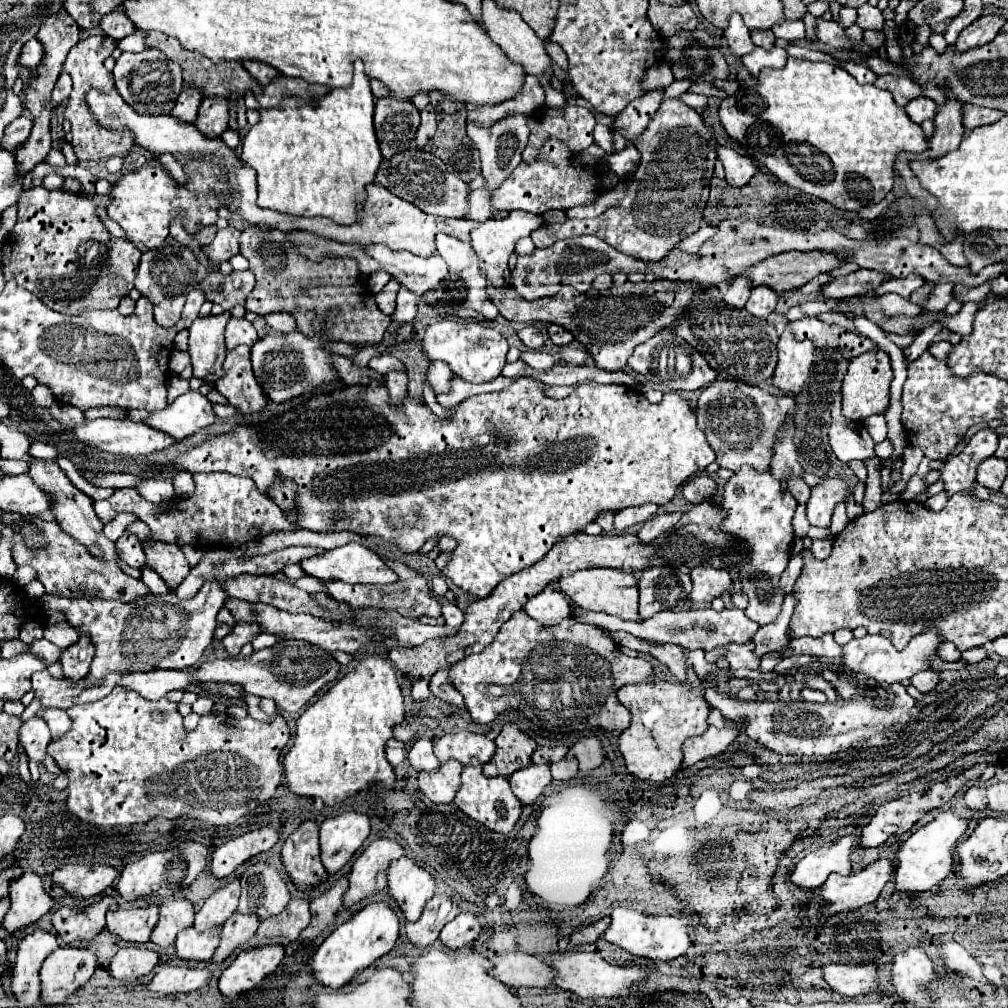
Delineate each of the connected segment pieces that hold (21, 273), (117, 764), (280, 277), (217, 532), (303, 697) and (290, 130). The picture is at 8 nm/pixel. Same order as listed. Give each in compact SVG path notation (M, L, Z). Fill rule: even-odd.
M43 187L21 193L21 201L17 203L17 223L5 239L1 251L1 273L5 281L11 281L13 277L17 285L41 297L41 301L45 301L49 309L65 315L79 315L93 309L117 309L119 301L133 289L139 267L139 249L129 241L113 237L107 231L107 227L99 221L95 213L95 207L101 203L109 203L109 197L95 195L95 199L87 199L81 193L49 191Z
M115 687L107 697L99 699L99 701L93 701L93 703L83 703L83 705L73 705L67 709L73 725L69 729L69 733L65 733L65 737L55 737L51 739L49 747L47 747L47 753L55 759L55 763L59 765L59 769L69 777L69 787L67 787L67 807L71 813L75 813L81 821L85 823L95 823L95 825L101 825L101 827L115 827L115 825L135 825L135 823L147 823L155 817L165 817L165 819L177 819L177 817L189 817L189 819L197 819L205 825L205 829L213 829L213 827L235 827L235 829L241 829L243 827L243 833L249 831L249 815L243 815L243 817L237 817L237 807L233 809L227 801L229 799L243 799L243 805L245 807L245 799L273 799L275 797L275 789L281 785L281 775L283 775L283 763L281 763L281 753L283 749L287 747L289 739L291 739L291 731L289 731L289 725L285 723L285 719L281 715L275 717L275 721L271 723L261 723L261 721L255 721L251 719L249 715L245 719L235 719L231 715L215 715L215 713L209 713L209 715L203 715L199 719L199 725L195 731L185 731L183 727L183 717L179 715L177 711L177 703L171 703L167 699L159 699L159 701L147 701L147 699L141 699L137 693L133 691L127 691L123 687ZM153 709L159 709L165 713L165 721L153 721L151 713Z
M257 227L241 233L241 255L249 261L249 271L255 275L255 289L249 293L245 309L257 315L269 315L275 311L287 311L297 319L297 327L309 333L309 323L317 315L329 315L329 339L355 345L379 343L387 331L391 317L377 309L373 293L363 289L359 279L359 267L355 259L335 257L321 263L309 261L297 253L297 247L287 241L281 231L261 231ZM315 289L317 291L303 291Z
M195 473L195 493L187 499L177 499L169 503L149 503L135 489L115 489L115 493L105 501L95 501L95 513L103 523L109 523L117 513L131 511L141 521L149 525L155 541L177 543L177 545L207 545L223 549L245 549L247 543L255 541L249 535L249 529L257 525L265 537L271 531L295 529L285 517L283 511L263 493L257 491L257 485L247 477L237 477L231 473Z
M287 639L283 643L277 643L271 649L255 651L251 657L223 661L215 659L211 663L205 663L203 667L195 669L195 677L199 681L215 681L215 683L239 683L243 689L257 697L267 697L275 701L279 709L285 711L301 711L327 683L331 683L339 675L339 663L335 657L307 641Z
M355 61L355 75L353 75L353 85L347 89L331 89L323 99L313 101L311 105L301 103L297 97L283 97L283 107L281 109L261 109L261 121L257 125L253 125L243 141L243 153L241 153L241 163L255 169L257 173L257 191L259 191L259 199L257 205L265 207L265 209L273 209L279 213L287 213L293 217L331 217L335 223L353 223L357 221L357 209L363 207L367 191L365 187L373 183L377 169L383 161L381 151L379 151L379 143L375 137L375 129L373 129L373 107L375 107L375 97L369 89L369 79L363 71L363 63Z

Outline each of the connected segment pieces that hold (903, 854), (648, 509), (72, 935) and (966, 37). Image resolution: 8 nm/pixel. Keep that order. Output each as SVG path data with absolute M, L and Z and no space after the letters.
M941 811L931 823L917 829L897 851L895 857L895 889L901 893L923 893L935 887L941 879L951 873L953 849L965 835L969 821L955 815L953 811Z
M645 503L641 507L629 507L629 509L621 509L621 513L615 513L615 521L613 521L613 527L617 531L625 531L627 527L635 525L635 523L641 523L641 521L647 521L649 517L653 517L657 511L657 505L653 503Z
M103 897L99 903L85 909L61 907L53 911L53 927L65 943L91 941L105 929L105 915L113 909L117 909L115 897Z
M983 15L977 21L973 21L967 29L961 31L959 39L957 39L957 49L959 51L967 51L973 47L981 47L985 43L989 43L991 39L995 39L995 35L999 33L999 29L1005 25L1005 17L999 15Z

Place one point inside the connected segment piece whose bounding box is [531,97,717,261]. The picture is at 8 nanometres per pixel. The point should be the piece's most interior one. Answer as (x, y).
(664, 203)

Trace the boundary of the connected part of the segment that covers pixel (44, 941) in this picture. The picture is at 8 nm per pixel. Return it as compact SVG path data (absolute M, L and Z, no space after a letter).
M41 929L27 935L17 951L17 961L13 967L13 979L11 979L11 991L25 1007L37 1007L41 1003L39 999L39 969L43 961L59 947L59 941L55 935L49 935Z

